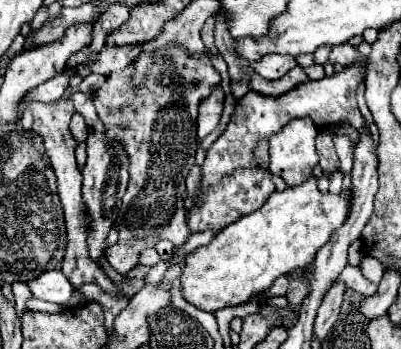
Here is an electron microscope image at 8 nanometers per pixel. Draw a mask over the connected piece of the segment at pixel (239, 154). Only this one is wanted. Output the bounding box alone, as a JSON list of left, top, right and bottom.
[195,61,367,203]

